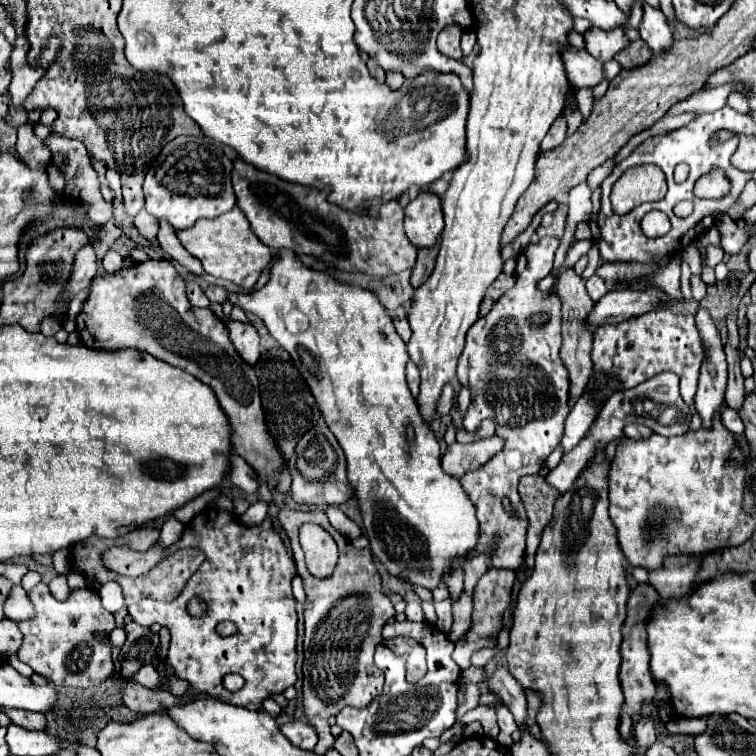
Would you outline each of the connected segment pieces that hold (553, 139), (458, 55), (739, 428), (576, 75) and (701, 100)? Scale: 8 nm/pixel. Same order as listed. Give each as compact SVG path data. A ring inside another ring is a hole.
M558 118L554 124L552 124L552 128L550 128L550 132L546 134L546 138L544 138L544 142L542 142L542 152L544 150L554 150L556 146L560 146L560 142L566 138L566 120L564 118Z
M458 24L446 26L440 36L438 36L438 50L454 60L462 60L462 48L460 48L460 38L462 38L462 28Z
M724 408L724 412L722 412L722 424L724 424L730 432L734 432L734 434L738 434L738 436L744 434L744 424L742 424L742 420L740 420L740 414L738 414L736 410L732 410L732 408Z
M570 46L562 54L562 58L564 58L568 80L576 88L594 88L606 80L604 66L596 58L592 58L586 50L576 50Z
M730 82L728 86L716 86L710 90L698 90L694 96L688 96L686 100L682 100L680 104L676 104L668 114L682 114L682 112L696 112L696 114L706 114L706 112L716 112L720 110L728 96L732 92L740 92L738 84Z

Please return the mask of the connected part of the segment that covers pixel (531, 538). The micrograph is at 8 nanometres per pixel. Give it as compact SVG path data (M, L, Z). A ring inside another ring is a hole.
M534 474L534 476L524 476L520 480L520 496L524 500L528 518L530 518L530 528L528 528L528 548L526 548L526 566L532 570L534 566L534 556L540 544L540 534L544 532L544 526L552 520L552 510L556 498L560 498L560 492L544 480L544 476Z

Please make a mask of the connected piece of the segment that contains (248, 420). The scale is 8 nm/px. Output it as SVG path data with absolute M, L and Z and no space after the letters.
M148 260L132 264L116 274L96 276L92 290L78 314L76 328L80 340L88 348L122 350L136 348L178 366L208 384L224 414L228 416L232 434L232 450L240 454L258 474L260 480L276 476L282 468L282 456L268 434L264 410L260 404L258 378L254 368L248 366L234 350L226 326L208 310L192 308L186 298L184 278L166 260Z

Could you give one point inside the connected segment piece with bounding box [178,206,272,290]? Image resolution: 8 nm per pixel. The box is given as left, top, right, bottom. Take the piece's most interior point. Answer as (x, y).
(226, 247)

